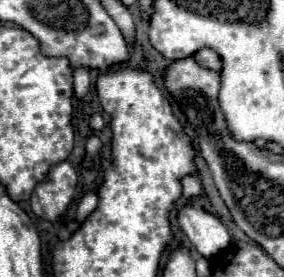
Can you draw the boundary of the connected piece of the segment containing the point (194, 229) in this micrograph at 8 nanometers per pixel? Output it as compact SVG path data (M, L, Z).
M185 204L177 212L177 220L181 230L187 234L189 242L205 258L211 258L221 250L227 250L231 244L227 226L217 216L203 208Z

